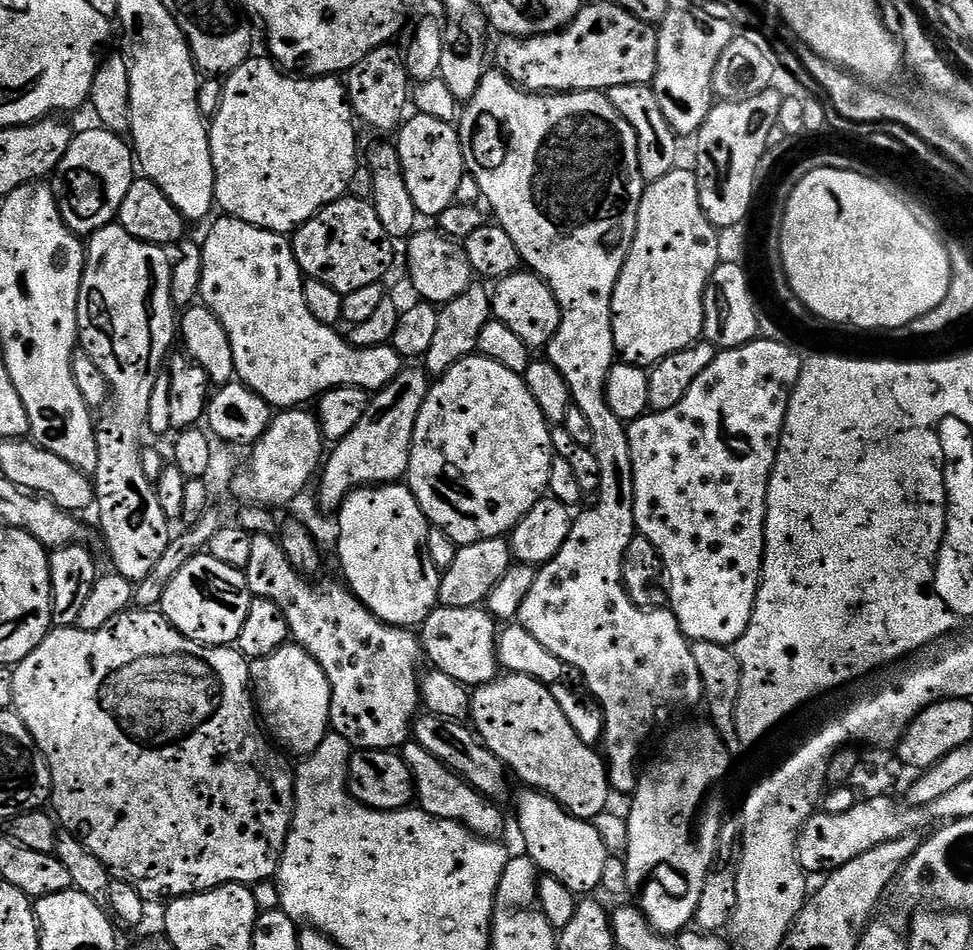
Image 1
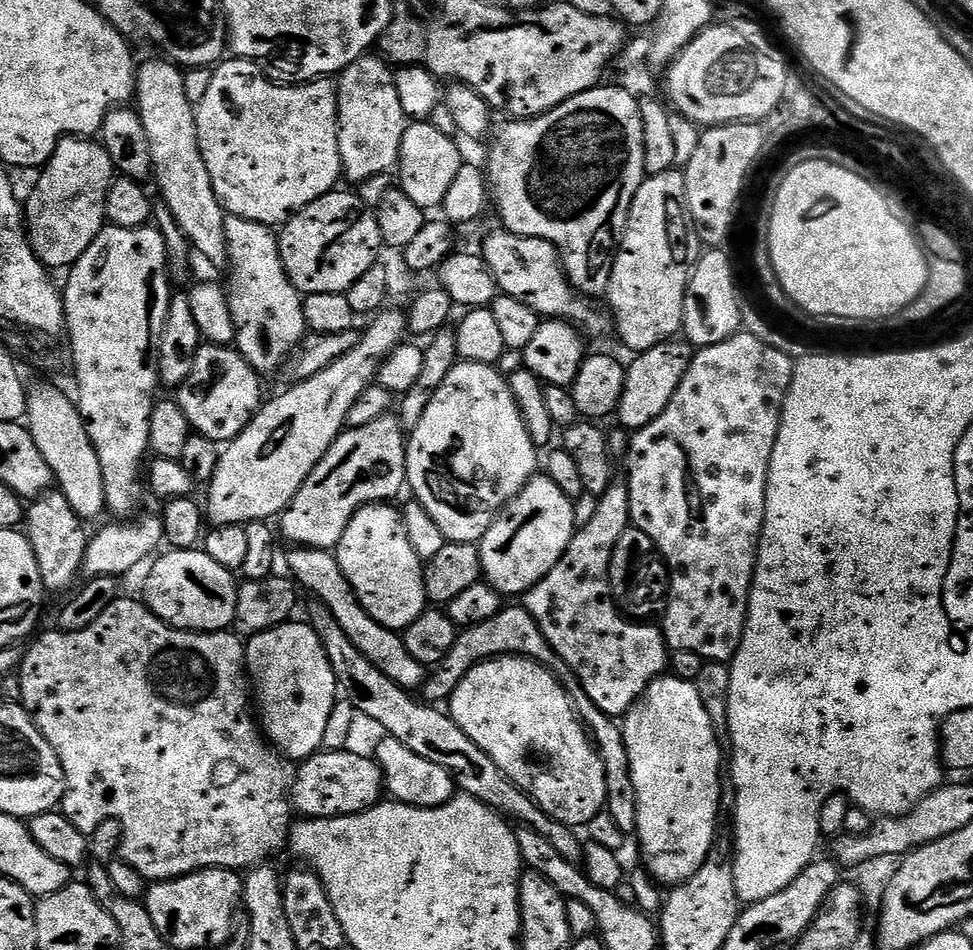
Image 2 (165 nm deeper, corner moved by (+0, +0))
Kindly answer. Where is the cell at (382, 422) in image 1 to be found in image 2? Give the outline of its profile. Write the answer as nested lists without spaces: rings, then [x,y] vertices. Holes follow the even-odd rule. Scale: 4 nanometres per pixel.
[[[389,414],[370,422],[370,426],[348,428],[330,446],[330,450],[314,466],[310,478],[298,490],[292,499],[292,504],[278,517],[280,532],[289,541],[289,545],[297,548],[327,548],[335,549],[336,543],[346,534],[348,520],[362,506],[367,504],[383,504],[395,501],[400,491],[405,491],[408,479],[408,458],[406,455],[406,432],[400,427],[400,421],[395,415]]]

